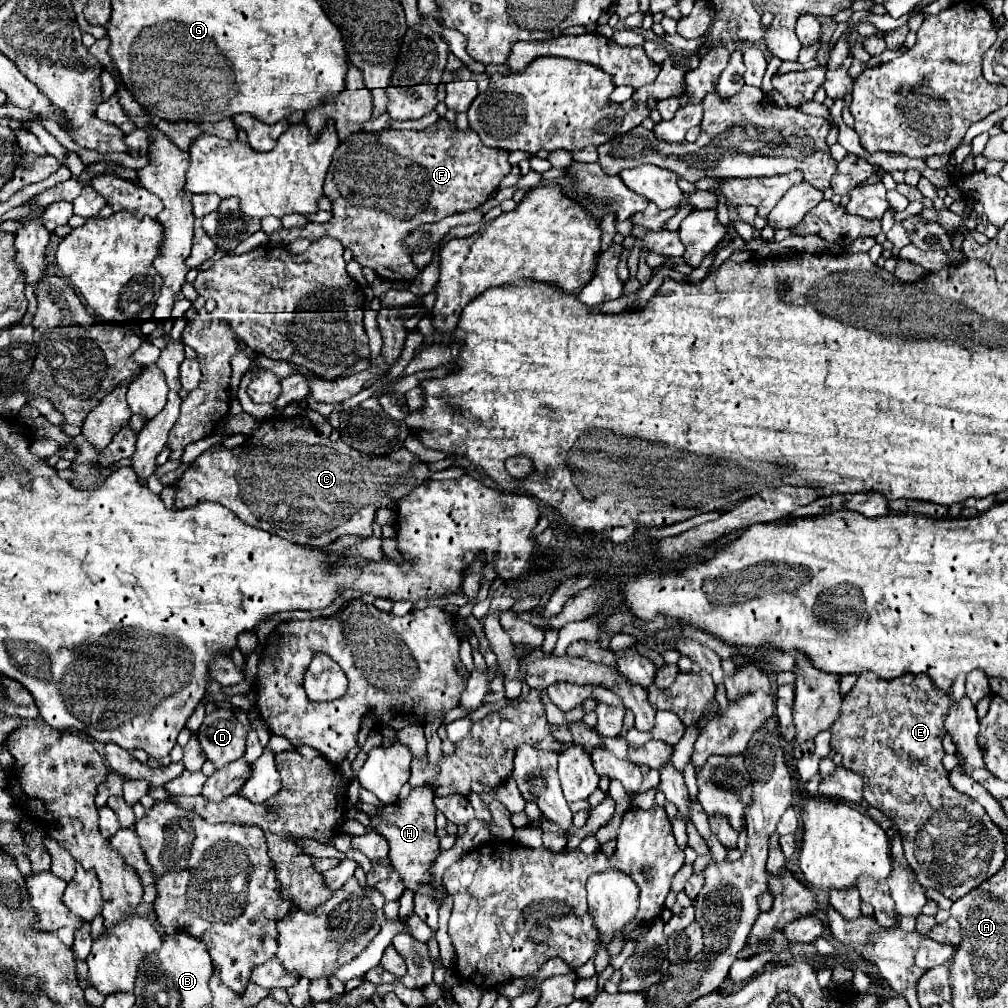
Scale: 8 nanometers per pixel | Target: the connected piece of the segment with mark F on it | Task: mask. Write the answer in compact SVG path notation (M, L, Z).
M439 120L425 130L381 130L381 132L355 132L347 140L339 142L333 152L331 166L323 184L325 196L331 200L333 218L325 224L305 224L301 228L281 228L269 236L273 244L289 244L295 238L317 240L323 234L337 238L345 248L353 252L353 260L361 266L375 270L379 278L413 282L419 270L411 262L407 248L403 248L403 238L425 222L439 222L447 216L479 208L499 186L501 178L509 174L511 164L507 162L507 152L497 148L487 148L481 144L479 136L469 130L459 130L449 126L447 120Z

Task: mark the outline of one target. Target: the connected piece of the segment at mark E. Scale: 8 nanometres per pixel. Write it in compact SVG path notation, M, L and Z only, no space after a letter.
M865 672L843 702L841 716L831 728L831 744L843 756L841 766L863 778L863 798L867 804L877 806L899 828L905 858L917 874L919 884L923 888L939 890L951 900L957 900L999 872L1007 854L1003 834L993 824L985 808L949 784L947 770L941 762L945 756L941 744L945 734L943 722L947 718L949 706L949 696L937 690L929 676L903 674L893 680L883 680L873 676L873 672Z

